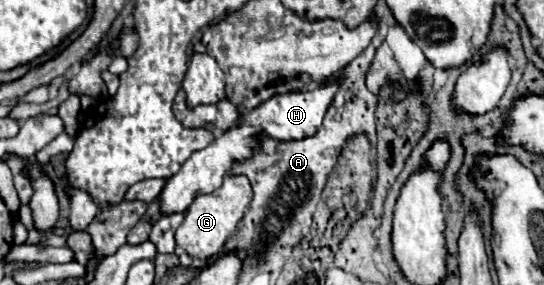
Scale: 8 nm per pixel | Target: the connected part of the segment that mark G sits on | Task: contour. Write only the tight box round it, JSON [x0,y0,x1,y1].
[176,175,252,259]

